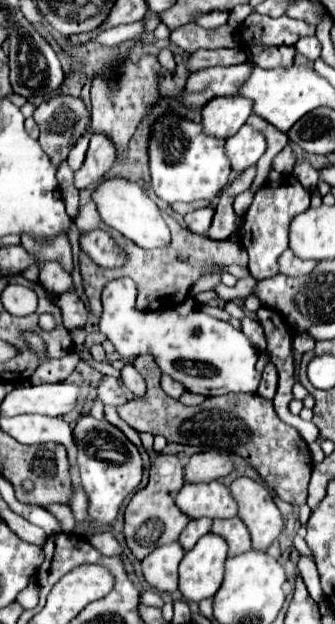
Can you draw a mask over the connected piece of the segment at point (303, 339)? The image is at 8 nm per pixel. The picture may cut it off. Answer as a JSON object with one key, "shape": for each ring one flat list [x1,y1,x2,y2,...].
{"shape":[[305,332,296,333,292,338,292,345,297,354,305,354,315,346,315,340]]}

